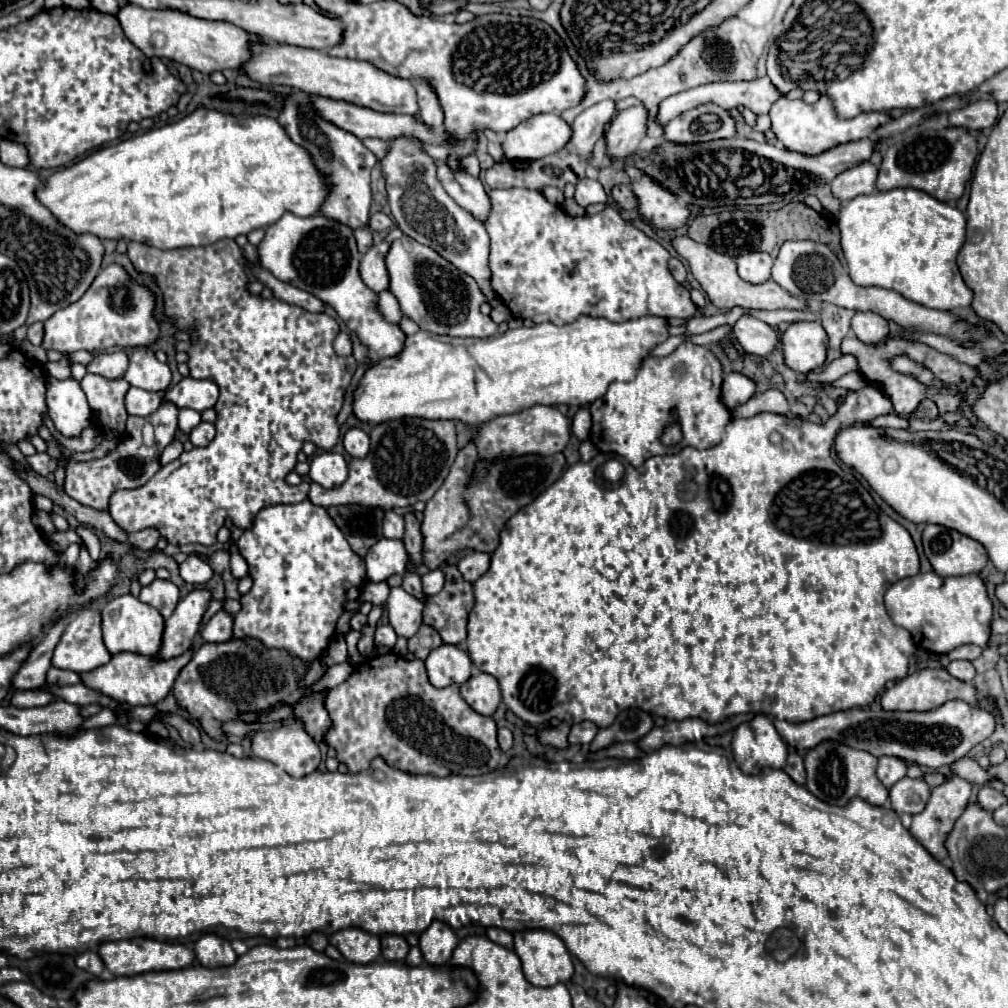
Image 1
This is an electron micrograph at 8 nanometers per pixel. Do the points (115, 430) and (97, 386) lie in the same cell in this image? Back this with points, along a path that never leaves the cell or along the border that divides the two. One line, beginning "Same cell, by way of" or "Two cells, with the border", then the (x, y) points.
Same cell, by way of (112, 407)

